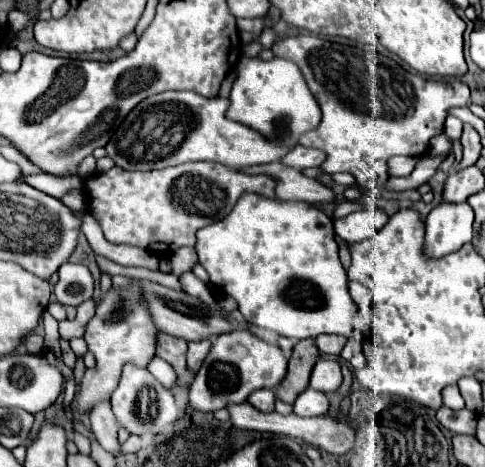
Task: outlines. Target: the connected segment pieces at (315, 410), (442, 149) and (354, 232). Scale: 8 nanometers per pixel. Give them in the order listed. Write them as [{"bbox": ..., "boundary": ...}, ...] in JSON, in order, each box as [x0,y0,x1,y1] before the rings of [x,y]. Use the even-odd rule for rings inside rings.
[{"bbox":[294,387,328,417],"boundary":[[[308,387],[304,393],[294,403],[294,413],[300,413],[302,417],[316,417],[316,415],[326,415],[328,413],[328,397],[312,387]]]},{"bbox":[423,133,451,158],"boundary":[[[445,133],[440,134],[440,136],[436,136],[430,141],[430,149],[423,158],[432,156],[432,155],[444,155],[451,150],[451,143],[449,139],[446,137]]]},{"bbox":[334,203,388,243],"boundary":[[[376,203],[368,205],[362,211],[354,211],[338,221],[334,221],[334,231],[346,243],[356,243],[372,237],[388,223],[388,215]]]}]

